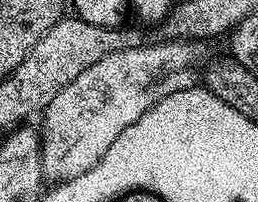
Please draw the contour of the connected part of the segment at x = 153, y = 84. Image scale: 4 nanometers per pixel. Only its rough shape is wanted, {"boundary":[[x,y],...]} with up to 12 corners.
{"boundary":[[201,40],[92,63],[41,114],[42,176],[94,166],[161,97],[195,88]]}

